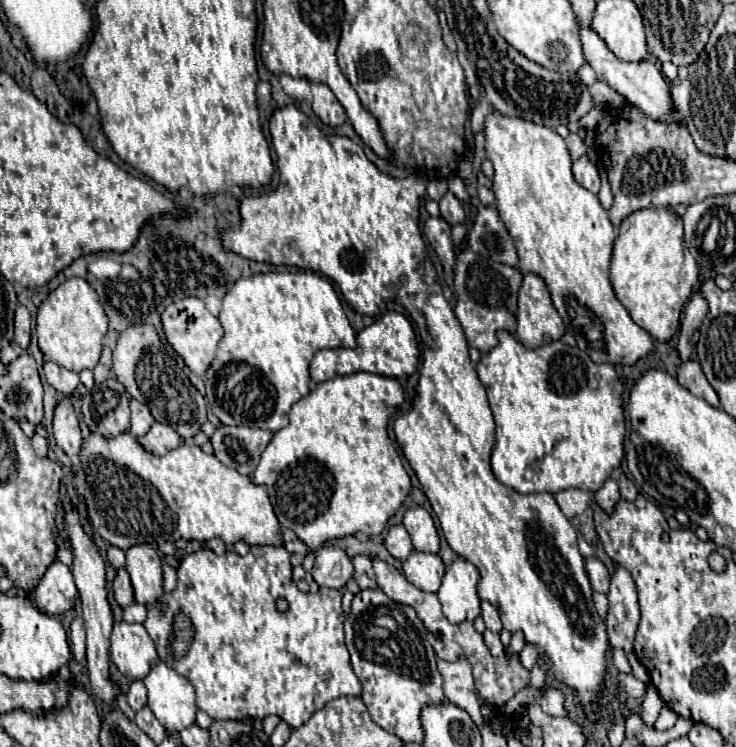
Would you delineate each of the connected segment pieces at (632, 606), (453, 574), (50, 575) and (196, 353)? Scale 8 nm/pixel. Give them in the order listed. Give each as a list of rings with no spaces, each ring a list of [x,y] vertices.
[[[618,567],[610,581],[608,593],[610,609],[606,617],[608,637],[612,647],[620,647],[626,653],[634,651],[634,635],[640,621],[636,585],[624,567]]]
[[[456,557],[454,563],[448,565],[438,591],[438,599],[450,623],[474,621],[476,617],[480,617],[482,609],[480,597],[476,593],[478,579],[478,569],[462,557]]]
[[[60,561],[52,563],[34,589],[34,605],[46,615],[62,615],[74,607],[74,601],[76,585],[70,569]]]
[[[186,297],[186,299],[180,299],[180,301],[174,301],[170,303],[164,311],[162,311],[162,327],[164,327],[164,335],[166,335],[166,341],[172,345],[172,349],[184,359],[184,363],[188,365],[188,369],[198,375],[198,377],[204,377],[206,375],[206,369],[210,367],[210,363],[214,361],[214,355],[216,355],[216,349],[218,349],[218,343],[224,335],[222,331],[222,325],[218,321],[218,317],[214,317],[202,299],[198,297]]]

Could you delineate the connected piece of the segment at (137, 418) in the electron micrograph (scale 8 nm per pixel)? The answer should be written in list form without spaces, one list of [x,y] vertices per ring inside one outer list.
[[[130,399],[130,411],[132,411],[132,417],[130,417],[130,433],[134,437],[142,437],[148,433],[148,429],[152,427],[154,423],[154,417],[150,413],[150,409],[144,405],[144,403],[138,403],[136,399]]]

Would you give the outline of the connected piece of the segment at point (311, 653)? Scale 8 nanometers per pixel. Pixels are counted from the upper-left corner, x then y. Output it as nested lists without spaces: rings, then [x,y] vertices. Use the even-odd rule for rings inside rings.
[[[208,547],[186,555],[178,565],[178,585],[174,591],[164,593],[162,603],[166,609],[148,607],[144,627],[156,643],[158,657],[168,667],[174,667],[180,675],[190,679],[196,689],[196,705],[212,719],[264,719],[278,715],[288,721],[292,729],[306,723],[314,711],[322,709],[328,701],[346,695],[356,697],[362,693],[356,679],[348,649],[344,643],[344,615],[340,591],[320,587],[320,593],[302,593],[292,581],[290,553],[284,547],[252,547],[246,557],[234,551],[216,555]],[[286,597],[290,609],[286,613],[276,611],[276,599]],[[178,611],[184,611],[194,623],[194,641],[186,657],[172,659],[168,653],[168,641],[172,635],[172,619]]]

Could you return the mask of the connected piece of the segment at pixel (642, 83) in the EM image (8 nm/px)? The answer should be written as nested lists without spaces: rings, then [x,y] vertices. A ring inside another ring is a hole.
[[[580,25],[580,43],[582,43],[584,59],[592,65],[592,69],[598,75],[598,79],[602,79],[614,91],[618,91],[628,103],[632,103],[634,107],[642,109],[652,119],[684,123],[680,111],[678,109],[670,109],[670,99],[672,99],[672,95],[670,95],[670,83],[664,79],[664,75],[660,73],[660,69],[656,67],[656,63],[646,61],[646,59],[630,63],[630,61],[624,61],[624,59],[616,57],[606,47],[606,43],[598,37],[598,33],[592,27],[588,27],[588,25]]]

